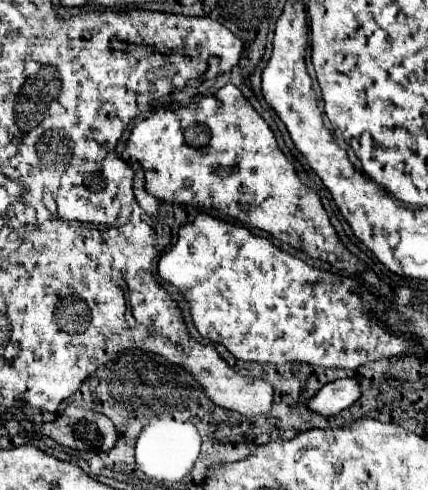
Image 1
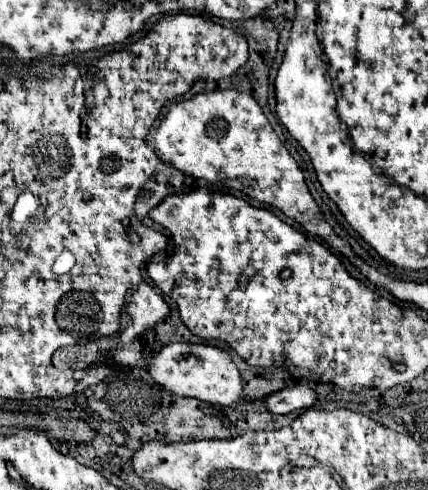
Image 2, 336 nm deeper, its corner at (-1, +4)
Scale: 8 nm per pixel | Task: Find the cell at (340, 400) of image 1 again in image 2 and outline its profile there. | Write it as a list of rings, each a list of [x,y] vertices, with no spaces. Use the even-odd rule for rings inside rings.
[[[291,385],[281,391],[275,391],[265,397],[265,407],[269,413],[281,413],[287,415],[291,411],[309,409],[315,403],[317,395],[307,385]]]

